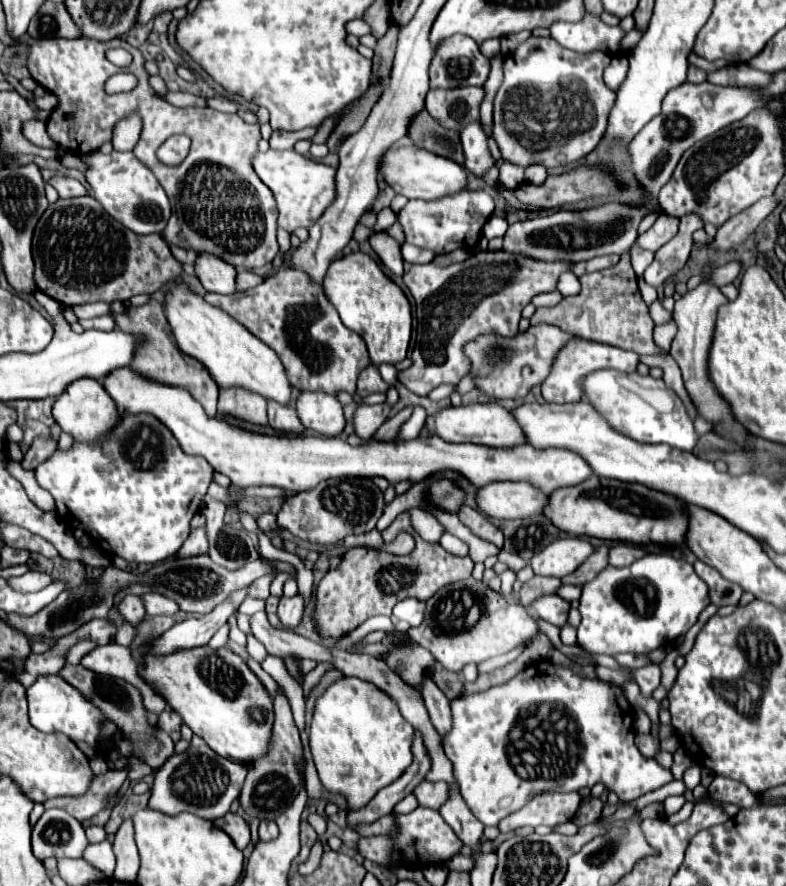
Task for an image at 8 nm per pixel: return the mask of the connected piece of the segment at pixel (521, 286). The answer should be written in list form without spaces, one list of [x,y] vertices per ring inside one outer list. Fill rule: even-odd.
[[[487,250],[487,252],[479,252],[479,254],[473,254],[471,258],[467,258],[465,262],[451,264],[451,266],[445,266],[445,268],[435,266],[435,264],[411,266],[411,270],[405,272],[403,282],[405,282],[405,286],[409,286],[409,292],[411,292],[413,298],[415,298],[415,308],[417,308],[417,342],[415,342],[415,344],[417,344],[417,348],[413,350],[413,366],[407,368],[407,370],[403,370],[403,372],[399,372],[399,382],[403,382],[403,384],[405,384],[411,392],[415,392],[417,396],[427,396],[427,394],[429,394],[433,388],[437,388],[439,384],[457,384],[457,382],[459,382],[465,374],[469,374],[469,370],[471,370],[471,362],[469,362],[469,358],[465,358],[463,346],[465,346],[469,340],[473,340],[473,338],[477,338],[477,336],[481,336],[481,334],[497,334],[497,336],[503,336],[503,338],[513,338],[513,336],[517,334],[517,326],[519,326],[519,320],[521,320],[521,310],[531,302],[531,298],[533,298],[535,294],[555,290],[559,274],[561,274],[563,270],[567,270],[567,268],[571,268],[569,262],[539,262],[539,260],[531,260],[531,258],[525,258],[525,256],[515,256],[515,254],[509,254],[509,252],[503,252],[503,250],[499,250],[499,252],[489,252],[489,250]]]

